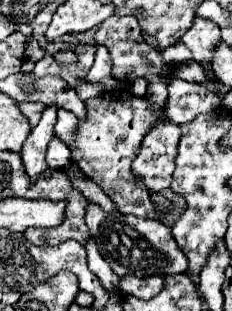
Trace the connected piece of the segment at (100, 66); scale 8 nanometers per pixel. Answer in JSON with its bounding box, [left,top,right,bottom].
[86,47,112,83]

